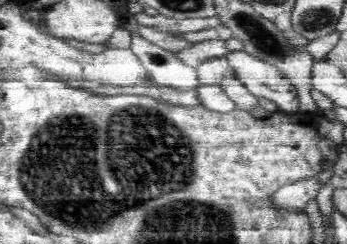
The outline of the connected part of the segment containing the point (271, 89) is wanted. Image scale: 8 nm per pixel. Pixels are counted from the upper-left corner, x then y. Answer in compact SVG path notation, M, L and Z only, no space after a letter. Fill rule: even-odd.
M242 50L229 51L226 60L231 68L236 68L238 79L244 81L250 93L256 97L268 97L276 102L278 109L296 112L299 96L295 87L284 79L275 67L246 55Z

